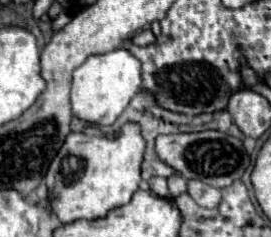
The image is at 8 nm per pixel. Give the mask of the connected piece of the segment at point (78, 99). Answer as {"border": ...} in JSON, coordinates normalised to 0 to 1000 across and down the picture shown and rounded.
{"border":[[[424,207],[380,232],[336,232],[269,300],[262,451],[269,485],[343,527],[417,527],[461,468],[520,359],[520,266],[461,207]]]}

